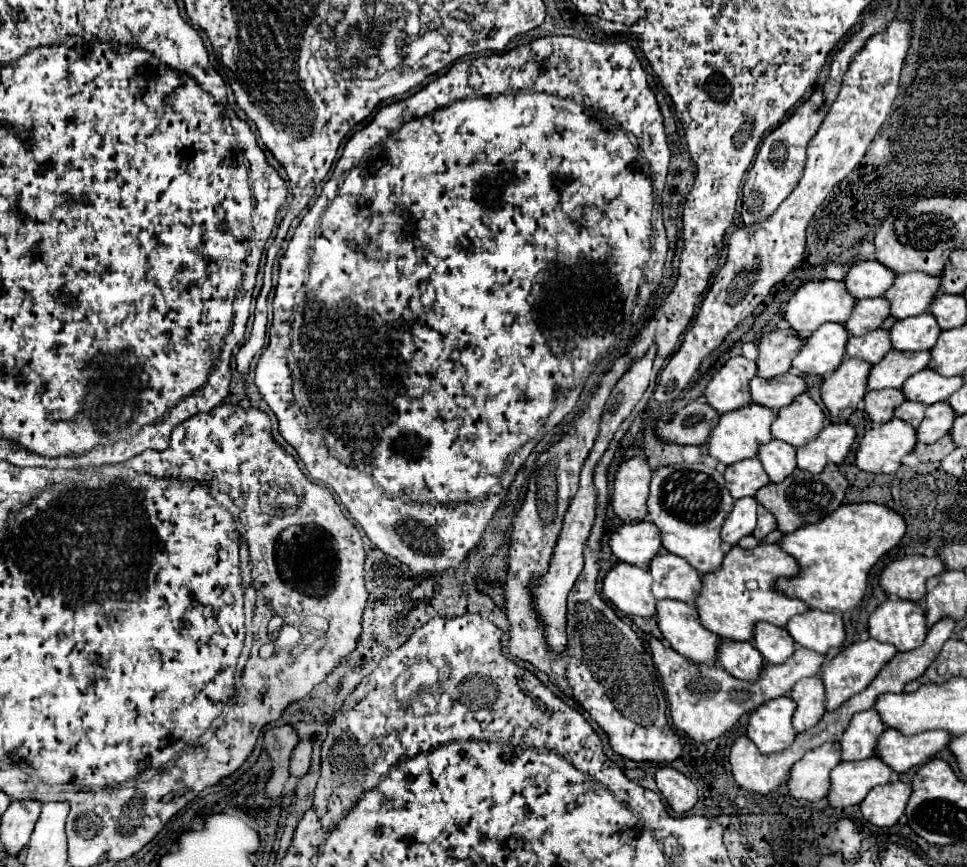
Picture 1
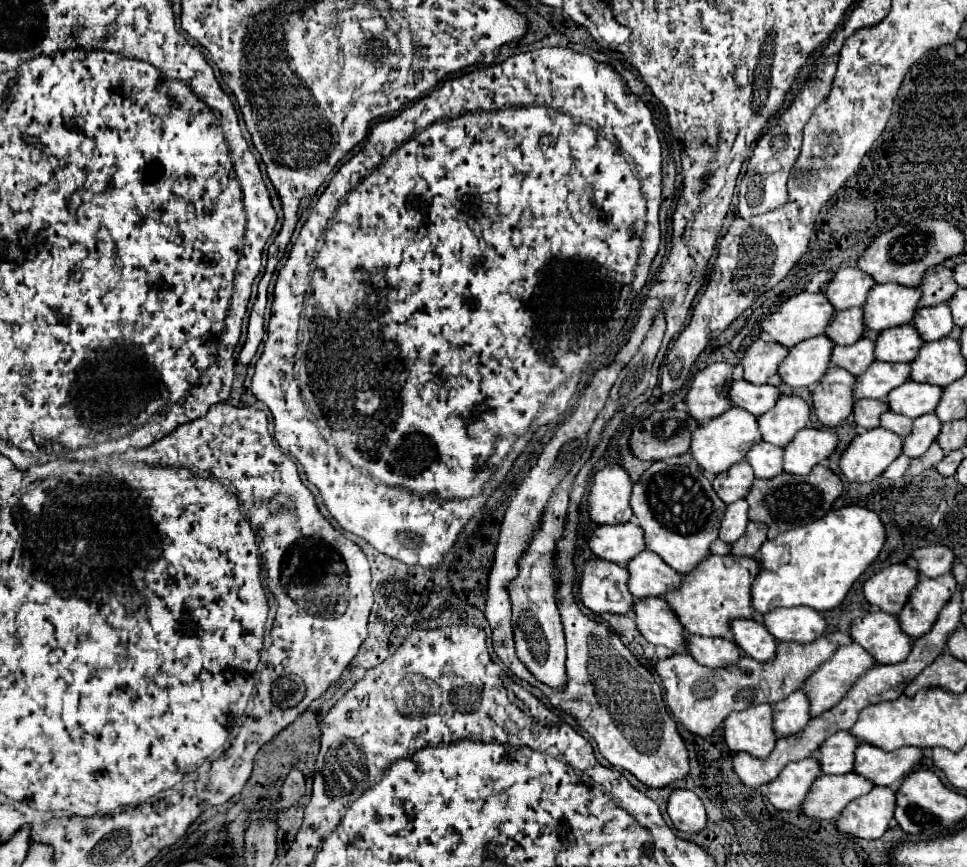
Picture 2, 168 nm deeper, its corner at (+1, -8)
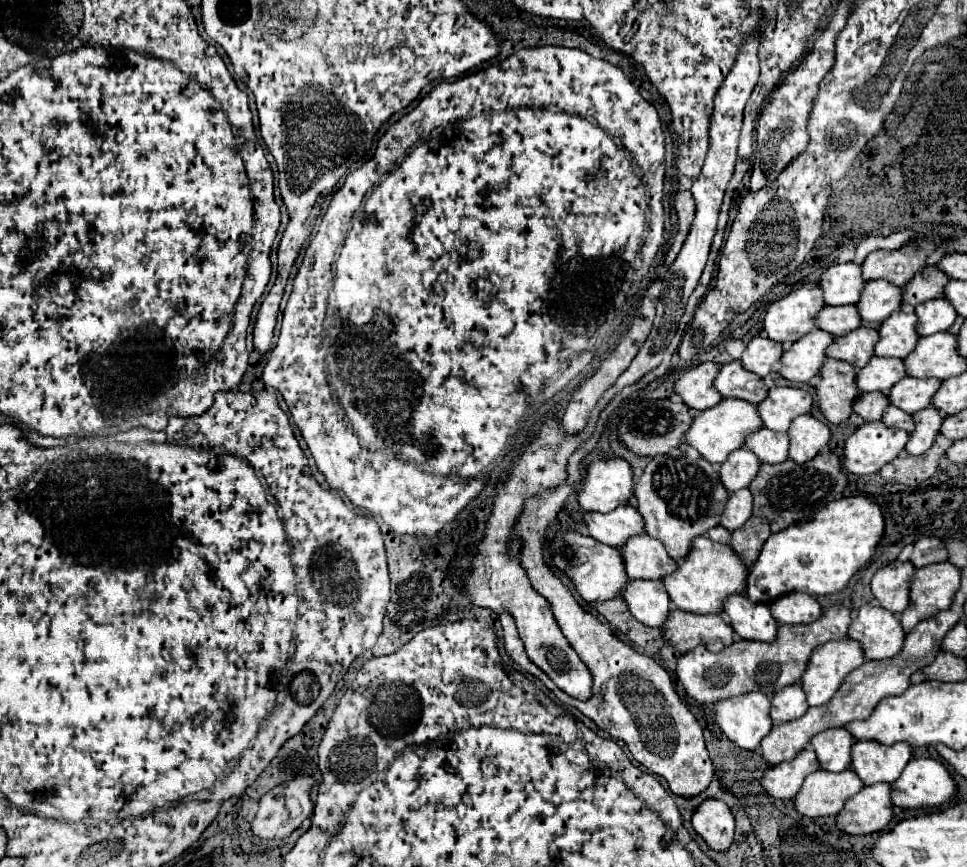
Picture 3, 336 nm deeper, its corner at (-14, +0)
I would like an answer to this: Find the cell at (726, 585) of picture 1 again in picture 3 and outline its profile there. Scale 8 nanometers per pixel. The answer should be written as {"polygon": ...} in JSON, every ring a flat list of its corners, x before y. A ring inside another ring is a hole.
{"polygon":[[697,536,691,544,691,552,683,558,681,564,677,564,677,570,661,578,673,606,695,614,709,614,709,612,721,614,723,600,729,594,745,592,745,580,747,580,747,568,743,568,739,556,731,552,731,546,713,542,707,536]]}

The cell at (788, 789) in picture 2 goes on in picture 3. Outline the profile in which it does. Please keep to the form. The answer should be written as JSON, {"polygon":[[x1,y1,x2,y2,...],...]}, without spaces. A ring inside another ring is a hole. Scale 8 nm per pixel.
{"polygon":[[801,750,793,760,781,762,781,764,765,770,765,774,761,778,761,786,773,798,789,798,791,800,799,792,803,780,817,768,819,768,819,762,817,762,815,752]]}

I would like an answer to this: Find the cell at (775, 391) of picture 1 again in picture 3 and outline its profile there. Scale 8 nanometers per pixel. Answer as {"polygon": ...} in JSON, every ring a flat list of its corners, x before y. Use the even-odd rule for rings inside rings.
{"polygon":[[737,360,719,366,715,388,723,398,741,398,751,404,759,404,759,400,767,394,763,380,753,372,743,372,743,366,739,366]]}

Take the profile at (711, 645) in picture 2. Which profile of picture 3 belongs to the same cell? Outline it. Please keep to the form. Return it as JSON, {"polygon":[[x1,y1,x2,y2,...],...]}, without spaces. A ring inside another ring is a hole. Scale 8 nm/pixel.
{"polygon":[[671,610,663,624,663,640,681,654,693,650,701,642,707,644,711,652,719,652,733,642,733,630,719,614]]}

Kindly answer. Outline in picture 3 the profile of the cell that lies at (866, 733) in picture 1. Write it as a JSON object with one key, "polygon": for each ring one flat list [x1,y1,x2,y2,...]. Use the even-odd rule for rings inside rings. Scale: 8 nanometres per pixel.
{"polygon":[[831,728,811,738,811,748,817,754,819,766,827,772,843,772,851,766,853,738,845,728]]}

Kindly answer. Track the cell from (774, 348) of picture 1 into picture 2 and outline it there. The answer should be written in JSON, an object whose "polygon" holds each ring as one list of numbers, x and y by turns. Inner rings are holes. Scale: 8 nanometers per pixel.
{"polygon":[[756,340,748,346,744,356,744,380,752,384,766,384,770,376,778,374,780,360,788,356,788,348,782,348,778,342]]}

